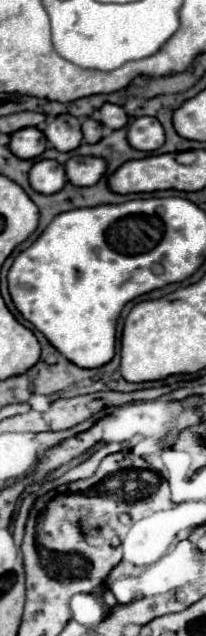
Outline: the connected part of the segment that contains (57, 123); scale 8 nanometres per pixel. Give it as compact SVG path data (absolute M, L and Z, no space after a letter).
M69 114L57 116L51 124L45 126L43 134L59 152L71 152L83 140L81 120L75 116L69 116Z

